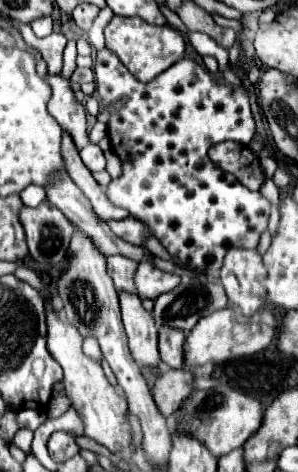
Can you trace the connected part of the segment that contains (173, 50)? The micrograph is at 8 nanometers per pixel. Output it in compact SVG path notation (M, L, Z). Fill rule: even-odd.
M114 16L112 22L106 26L106 46L118 54L118 58L126 64L126 68L142 82L152 80L174 62L178 62L184 54L184 38L172 26L154 26L140 18L122 18Z

